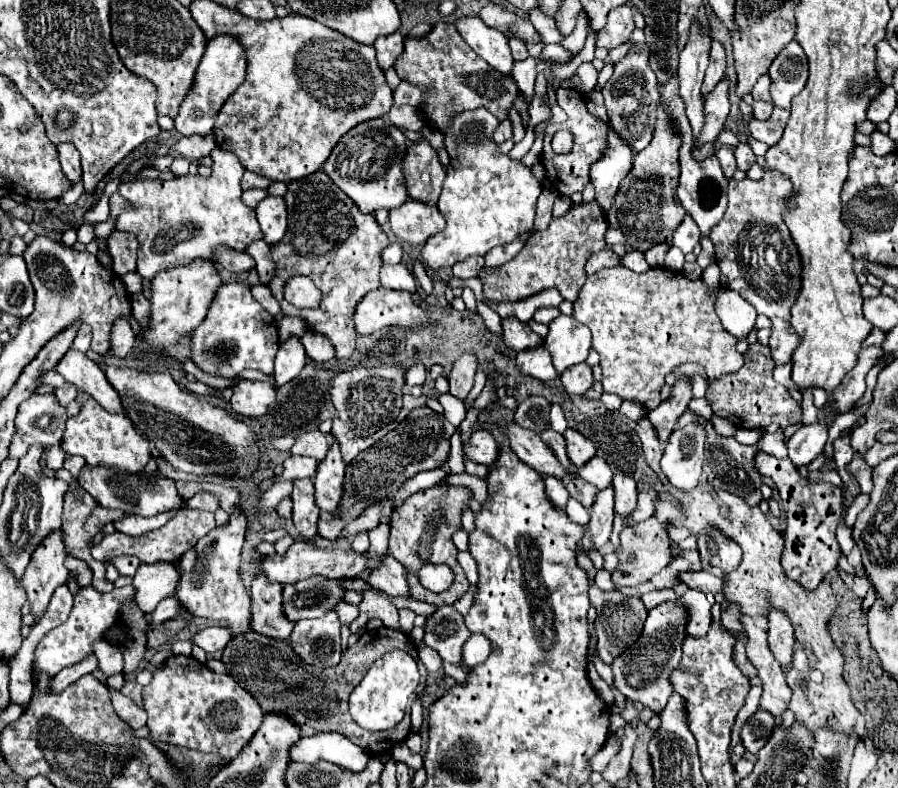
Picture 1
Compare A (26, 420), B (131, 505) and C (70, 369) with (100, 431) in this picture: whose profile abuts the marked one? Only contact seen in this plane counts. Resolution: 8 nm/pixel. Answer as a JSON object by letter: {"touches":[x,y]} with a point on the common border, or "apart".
{"A":{"touches":[63,431]},"B":{"touches":[112,467]},"C":{"touches":[105,408]}}

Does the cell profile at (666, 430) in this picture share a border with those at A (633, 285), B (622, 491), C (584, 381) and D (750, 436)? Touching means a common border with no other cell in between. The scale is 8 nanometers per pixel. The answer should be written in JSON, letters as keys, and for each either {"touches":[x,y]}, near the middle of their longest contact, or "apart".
{"A":{"touches":[655,407]},"B":"apart","C":"apart","D":"apart"}

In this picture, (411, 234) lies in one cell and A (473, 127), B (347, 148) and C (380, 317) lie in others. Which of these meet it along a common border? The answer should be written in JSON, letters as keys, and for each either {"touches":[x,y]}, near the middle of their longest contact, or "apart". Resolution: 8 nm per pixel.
{"A":{"touches":[440,230]},"B":{"touches":[398,206]},"C":"apart"}

